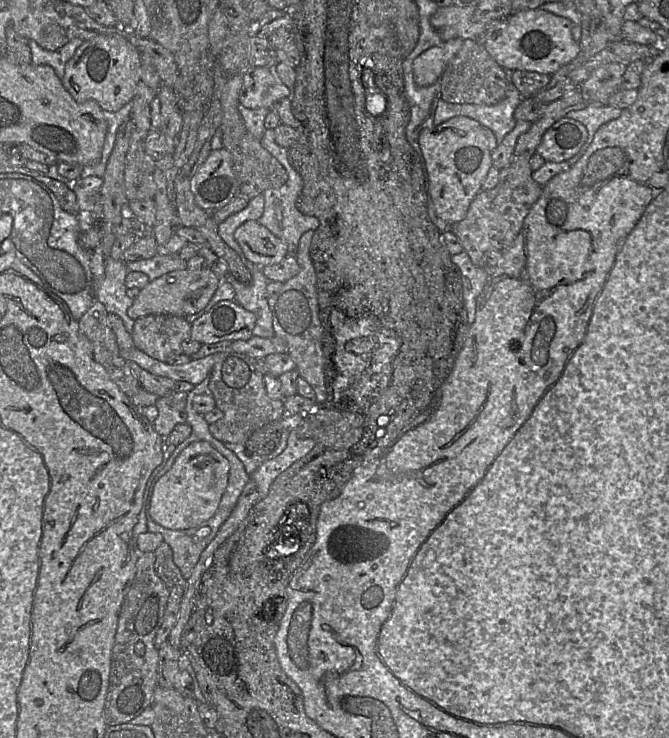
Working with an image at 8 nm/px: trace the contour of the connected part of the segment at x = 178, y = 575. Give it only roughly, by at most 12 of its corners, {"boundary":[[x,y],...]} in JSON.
{"boundary":[[165,541],[153,553],[155,572],[170,592],[156,646],[170,641],[188,582]]}

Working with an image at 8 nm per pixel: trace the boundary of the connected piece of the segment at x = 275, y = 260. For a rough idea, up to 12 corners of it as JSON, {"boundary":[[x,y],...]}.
{"boundary":[[257,221],[234,237],[259,267],[279,264],[287,244]]}

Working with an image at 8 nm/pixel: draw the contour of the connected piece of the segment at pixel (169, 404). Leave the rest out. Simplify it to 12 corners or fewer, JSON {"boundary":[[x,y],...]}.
{"boundary":[[172,392],[155,403],[153,428],[163,438],[187,423],[187,392]]}

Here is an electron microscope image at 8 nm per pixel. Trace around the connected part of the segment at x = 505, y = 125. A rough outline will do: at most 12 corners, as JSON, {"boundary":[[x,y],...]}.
{"boundary":[[510,81],[492,105],[439,99],[434,125],[465,116],[492,130],[497,145],[515,126],[524,97]]}

